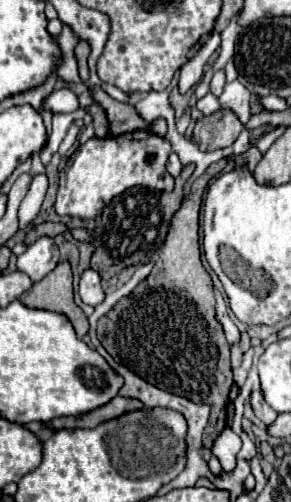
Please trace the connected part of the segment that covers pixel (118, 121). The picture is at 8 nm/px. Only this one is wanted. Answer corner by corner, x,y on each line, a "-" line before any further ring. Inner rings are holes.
92,87
92,95
94,95
96,103
100,103
106,109
106,113
110,115
114,135
124,135
124,133
138,131
138,129
152,129
152,125
136,111
134,105
112,99
100,87

